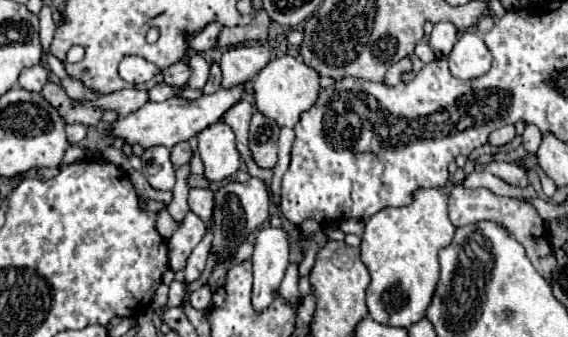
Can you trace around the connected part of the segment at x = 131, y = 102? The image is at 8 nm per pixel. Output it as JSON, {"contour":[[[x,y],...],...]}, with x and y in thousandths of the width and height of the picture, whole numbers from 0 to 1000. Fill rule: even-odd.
{"contour":[[[220,261],[220,267],[199,273],[199,279],[178,285],[174,297],[164,297],[164,303],[153,303],[153,297],[143,297],[143,303],[167,309],[181,326],[202,326],[202,332],[210,332],[210,344],[227,344],[259,303],[259,273],[245,267],[245,261]]]}

